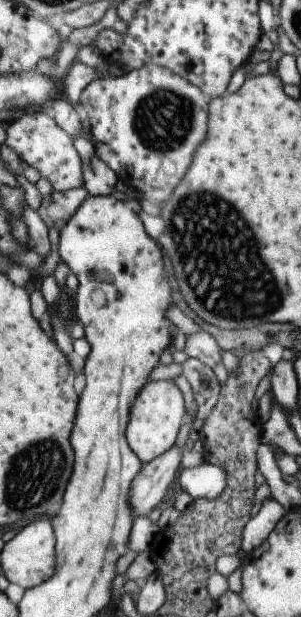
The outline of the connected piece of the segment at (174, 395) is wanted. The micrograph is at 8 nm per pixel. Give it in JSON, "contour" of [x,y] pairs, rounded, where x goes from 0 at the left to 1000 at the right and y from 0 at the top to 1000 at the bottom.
{"contour":[[[542,614],[492,619],[435,665],[435,682],[422,692],[435,726],[452,737],[465,737],[465,744],[478,744],[478,750],[512,749],[581,723],[611,679],[611,637],[585,624],[585,618]]]}

